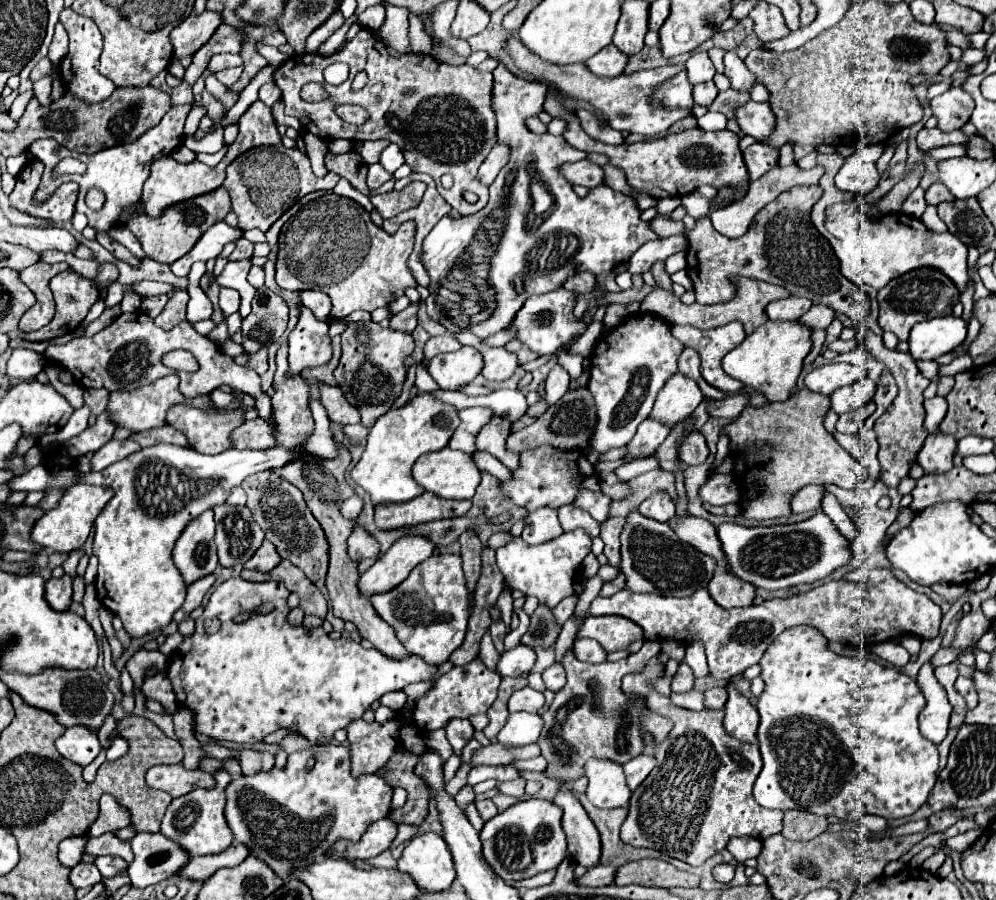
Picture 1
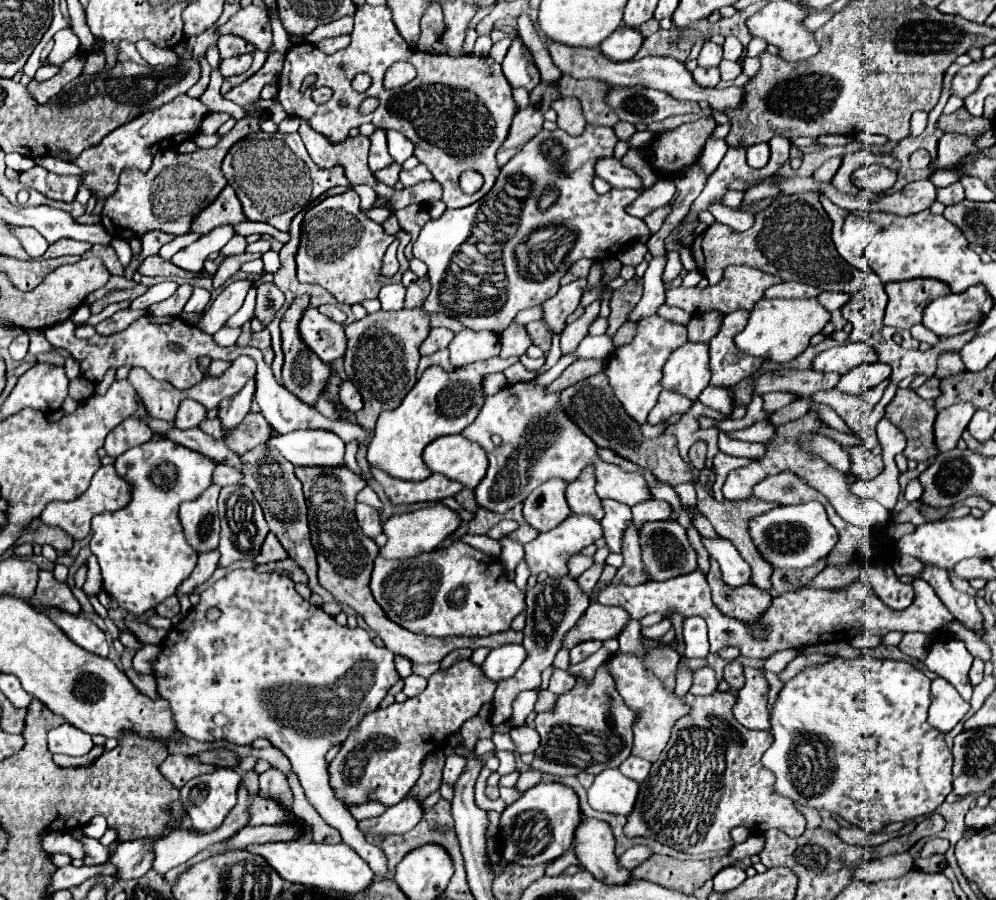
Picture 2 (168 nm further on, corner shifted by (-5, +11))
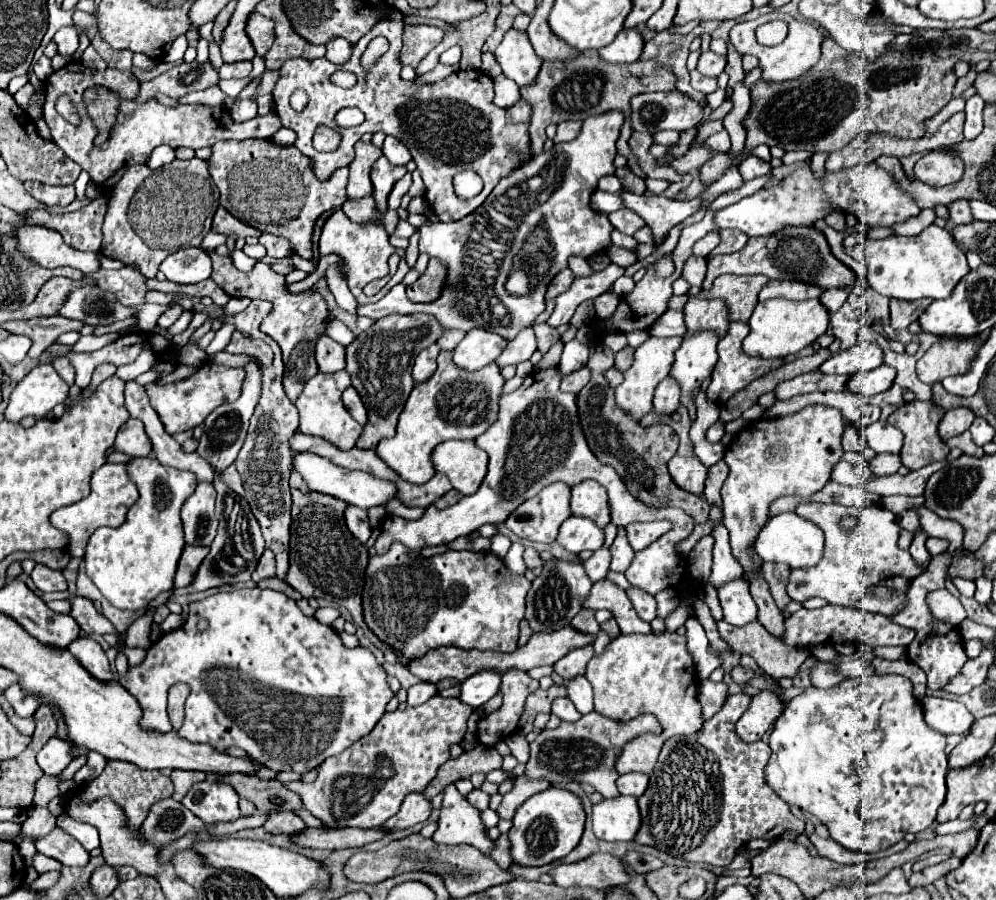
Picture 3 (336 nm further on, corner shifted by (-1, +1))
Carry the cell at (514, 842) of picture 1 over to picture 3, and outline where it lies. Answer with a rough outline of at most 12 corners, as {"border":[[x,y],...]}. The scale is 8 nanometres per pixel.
{"border":[[548,787],[516,809],[512,861],[538,867],[582,837],[580,799]]}

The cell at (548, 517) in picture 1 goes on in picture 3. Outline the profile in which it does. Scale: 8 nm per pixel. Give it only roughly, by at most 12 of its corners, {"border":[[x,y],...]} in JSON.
{"border":[[566,483],[544,487],[506,519],[528,541],[552,543],[570,517]]}

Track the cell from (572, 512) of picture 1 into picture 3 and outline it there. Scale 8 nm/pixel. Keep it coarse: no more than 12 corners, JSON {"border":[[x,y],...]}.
{"border":[[586,479],[572,487],[570,511],[602,529],[610,523],[606,491]]}

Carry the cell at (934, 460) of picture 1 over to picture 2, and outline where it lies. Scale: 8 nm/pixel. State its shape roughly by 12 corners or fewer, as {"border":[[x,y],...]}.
{"border":[[956,403],[938,411],[934,435],[942,453],[956,447],[976,407]]}

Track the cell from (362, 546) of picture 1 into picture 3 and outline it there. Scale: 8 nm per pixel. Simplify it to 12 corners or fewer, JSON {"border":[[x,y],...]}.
{"border":[[366,509],[344,513],[350,533],[366,543],[372,535]]}

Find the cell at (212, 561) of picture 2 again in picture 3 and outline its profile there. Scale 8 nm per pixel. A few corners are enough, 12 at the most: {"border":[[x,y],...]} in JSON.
{"border":[[184,547],[176,571],[176,587],[188,587],[208,547]]}

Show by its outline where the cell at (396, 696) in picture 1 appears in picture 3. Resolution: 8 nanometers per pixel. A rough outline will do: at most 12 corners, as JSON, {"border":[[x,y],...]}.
{"border":[[418,683],[408,689],[410,707],[426,703],[436,693],[436,685]]}

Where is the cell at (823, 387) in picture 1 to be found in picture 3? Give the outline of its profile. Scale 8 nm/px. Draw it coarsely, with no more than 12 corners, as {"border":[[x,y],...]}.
{"border":[[856,343],[820,365],[822,373],[854,375],[882,365],[882,349]]}

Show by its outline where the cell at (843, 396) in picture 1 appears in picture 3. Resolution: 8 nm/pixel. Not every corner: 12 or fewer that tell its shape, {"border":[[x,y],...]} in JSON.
{"border":[[888,365],[850,377],[846,389],[872,397],[890,389],[896,371]]}

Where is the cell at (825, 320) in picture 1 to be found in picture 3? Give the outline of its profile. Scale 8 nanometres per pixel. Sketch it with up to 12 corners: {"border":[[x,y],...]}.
{"border":[[850,289],[824,291],[820,303],[836,313],[850,295]]}

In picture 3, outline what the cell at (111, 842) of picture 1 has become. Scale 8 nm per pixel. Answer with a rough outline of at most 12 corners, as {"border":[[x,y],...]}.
{"border":[[36,853],[36,871],[62,869],[60,861]]}

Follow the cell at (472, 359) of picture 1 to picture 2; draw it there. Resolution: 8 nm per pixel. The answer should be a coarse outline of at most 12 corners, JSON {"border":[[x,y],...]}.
{"border":[[462,329],[450,343],[452,367],[500,353],[492,331]]}

